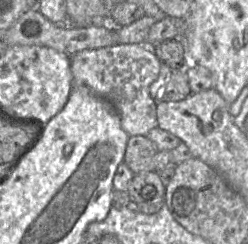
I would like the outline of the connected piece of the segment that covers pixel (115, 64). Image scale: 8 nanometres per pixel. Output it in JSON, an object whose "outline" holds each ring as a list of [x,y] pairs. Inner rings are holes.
{"outline":[[[114,44],[110,47],[82,50],[71,57],[73,85],[85,85],[115,107],[122,129],[129,136],[146,136],[158,126],[157,102],[150,96],[150,85],[157,79],[161,61],[144,44]]]}

